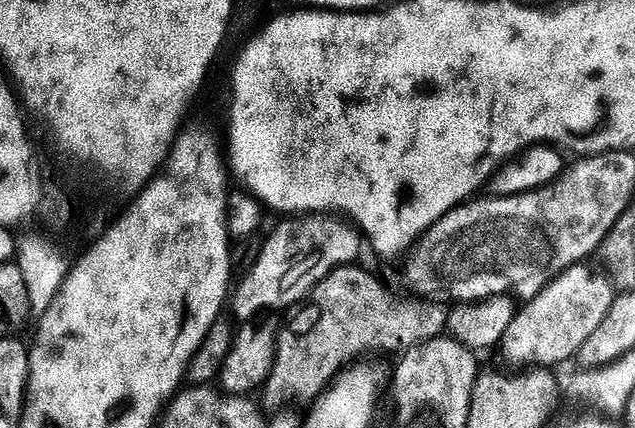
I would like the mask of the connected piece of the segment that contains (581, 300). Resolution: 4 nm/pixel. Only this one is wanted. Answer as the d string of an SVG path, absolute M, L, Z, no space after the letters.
M584 264L561 269L552 283L515 313L500 341L502 356L506 361L520 365L520 368L550 368L566 359L569 361L575 355L577 348L608 315L614 299L613 293L608 292L601 279L588 282L584 276L588 269Z

